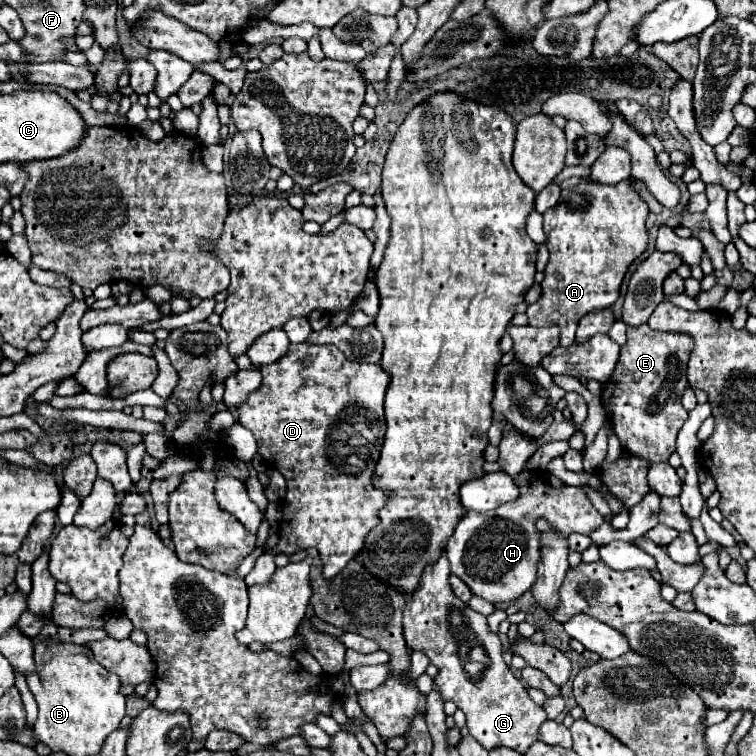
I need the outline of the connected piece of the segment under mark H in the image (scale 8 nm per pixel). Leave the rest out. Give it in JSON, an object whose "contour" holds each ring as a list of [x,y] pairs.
{"contour":[[[526,467],[514,477],[514,483],[520,487],[516,501],[484,513],[466,513],[446,545],[452,573],[458,575],[474,595],[490,603],[514,601],[536,581],[542,537],[536,529],[538,519],[546,519],[562,537],[572,533],[590,535],[604,521],[580,487],[552,487],[546,477],[536,477],[536,471]]]}

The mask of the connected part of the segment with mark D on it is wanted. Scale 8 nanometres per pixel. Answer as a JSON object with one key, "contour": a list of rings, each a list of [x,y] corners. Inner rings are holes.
{"contour":[[[292,343],[282,359],[262,365],[260,371],[262,385],[242,407],[238,407],[238,423],[254,433],[258,453],[272,453],[270,463],[286,477],[288,493],[282,503],[284,517],[280,521],[280,539],[274,549],[258,557],[254,569],[244,577],[244,581],[248,587],[270,583],[276,571],[274,557],[278,553],[292,555],[300,549],[318,549],[322,559],[322,577],[330,581],[362,551],[370,529],[380,523],[380,507],[384,507],[390,497],[372,483],[380,447],[384,443],[384,393],[390,383],[390,375],[380,365],[348,361],[334,345],[310,343]]]}

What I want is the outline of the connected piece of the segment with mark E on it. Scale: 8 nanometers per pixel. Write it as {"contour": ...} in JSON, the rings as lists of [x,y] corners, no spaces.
{"contour":[[[646,323],[638,327],[628,327],[628,341],[620,347],[620,359],[616,363],[616,369],[610,377],[604,397],[602,387],[602,405],[606,409],[608,421],[614,425],[614,431],[624,447],[624,451],[630,451],[630,455],[638,455],[642,459],[648,459],[650,463],[658,463],[662,459],[668,459],[676,449],[676,435],[686,421],[688,411],[682,407],[680,399],[684,389],[688,387],[686,369],[688,359],[694,349],[694,339],[688,333],[662,333],[650,329]]]}

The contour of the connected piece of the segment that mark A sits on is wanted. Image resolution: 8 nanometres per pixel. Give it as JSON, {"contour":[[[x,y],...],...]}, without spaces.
{"contour":[[[592,181],[562,191],[558,205],[544,213],[550,261],[544,271],[542,295],[526,309],[528,325],[560,327],[560,347],[570,347],[578,325],[576,319],[616,303],[624,273],[648,245],[648,231],[644,225],[646,215],[648,207],[638,199],[630,181],[618,185],[600,185]]]}

